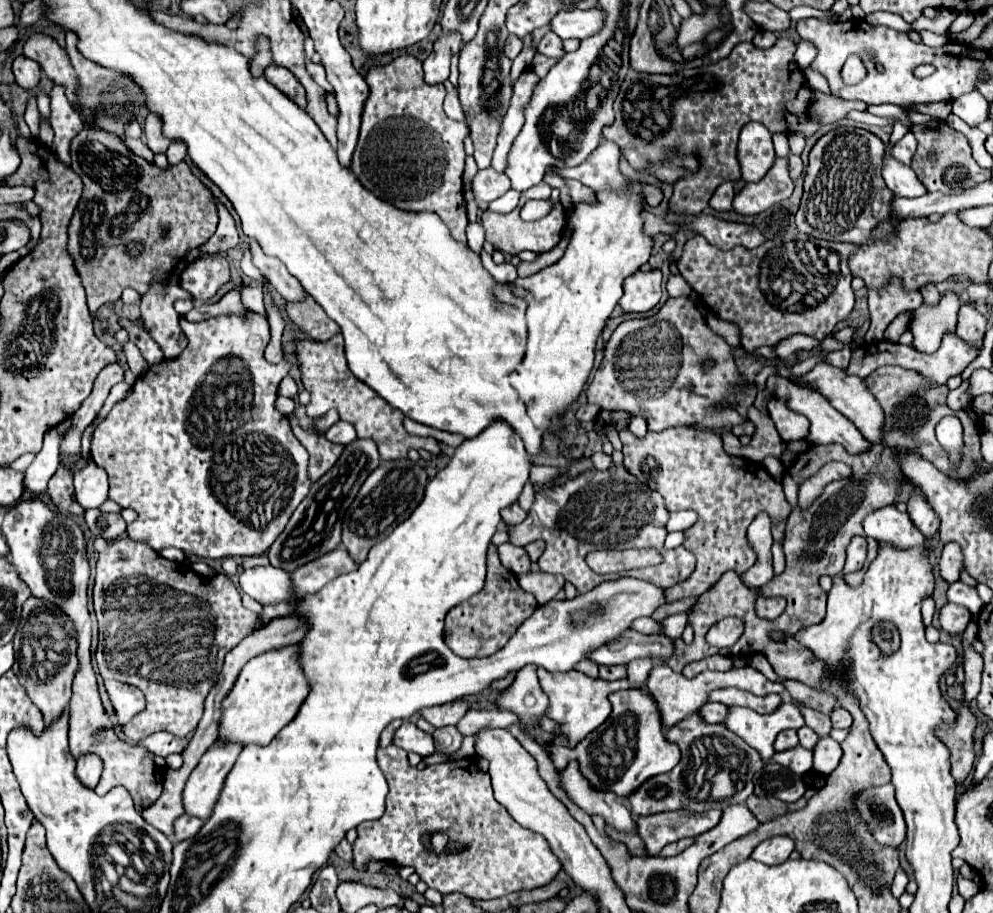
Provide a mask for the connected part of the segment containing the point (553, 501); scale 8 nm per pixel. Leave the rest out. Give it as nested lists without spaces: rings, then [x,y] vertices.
[[[612,464],[604,472],[586,470],[584,474],[580,474],[574,480],[568,480],[560,488],[550,488],[550,490],[538,492],[536,494],[536,502],[534,502],[534,506],[528,512],[528,518],[522,524],[506,528],[506,530],[510,532],[510,542],[516,544],[516,546],[526,546],[526,544],[530,544],[534,540],[544,540],[546,542],[546,550],[538,558],[540,570],[546,572],[546,574],[562,574],[568,582],[572,582],[576,586],[578,594],[584,594],[584,592],[592,590],[594,586],[598,586],[600,582],[616,578],[616,574],[596,574],[594,570],[590,570],[590,566],[584,560],[588,552],[606,550],[606,548],[610,548],[610,550],[656,548],[656,550],[660,550],[660,556],[662,556],[660,564],[648,566],[648,568],[640,568],[640,570],[628,570],[628,574],[634,576],[634,578],[640,578],[640,580],[648,580],[648,582],[652,582],[654,586],[660,586],[660,588],[670,588],[670,586],[686,580],[692,574],[692,570],[696,566],[696,560],[682,546],[678,546],[674,550],[668,550],[668,552],[664,550],[664,538],[666,538],[666,528],[664,526],[666,526],[666,520],[668,520],[668,512],[664,508],[662,496],[658,492],[650,490],[648,486],[640,484],[638,478],[632,476],[624,466],[614,466]]]

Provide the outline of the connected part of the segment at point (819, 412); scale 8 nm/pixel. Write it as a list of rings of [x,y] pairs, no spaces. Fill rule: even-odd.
[[[770,376],[766,388],[770,388],[770,392],[774,392],[778,398],[784,398],[788,402],[790,410],[796,410],[798,414],[804,414],[810,418],[810,434],[808,434],[808,442],[810,444],[832,444],[838,442],[842,444],[850,454],[858,454],[868,450],[870,442],[864,440],[864,436],[860,434],[860,430],[856,430],[856,426],[852,426],[852,422],[848,422],[848,418],[844,418],[844,414],[840,414],[836,408],[830,406],[830,402],[816,390],[808,388],[808,386],[800,386],[788,378],[780,378],[780,376]]]

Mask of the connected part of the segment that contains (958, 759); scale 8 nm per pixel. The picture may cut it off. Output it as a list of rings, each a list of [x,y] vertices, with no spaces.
[[[966,702],[956,714],[958,714],[958,718],[956,718],[954,730],[944,734],[942,740],[948,744],[950,754],[952,754],[952,758],[950,758],[950,762],[952,762],[952,776],[956,778],[958,784],[962,784],[964,778],[968,776],[972,764],[974,764],[972,732],[974,732],[974,726],[977,725],[977,719],[968,710]]]

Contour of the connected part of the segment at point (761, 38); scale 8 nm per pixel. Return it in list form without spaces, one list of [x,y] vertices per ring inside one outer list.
[[[758,32],[756,36],[754,36],[754,44],[758,46],[758,48],[762,48],[762,50],[766,50],[766,48],[772,48],[774,46],[774,42],[776,42],[778,38],[776,38],[776,34],[774,32]]]

